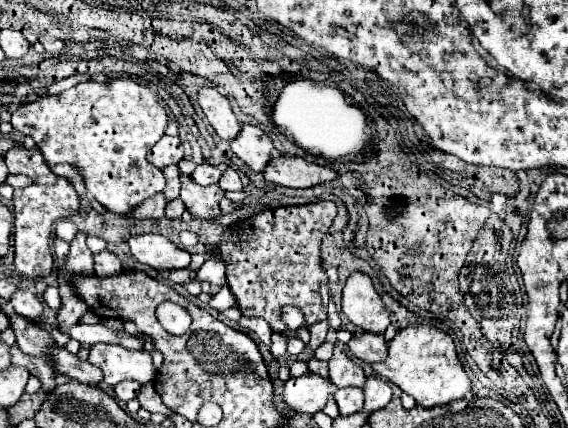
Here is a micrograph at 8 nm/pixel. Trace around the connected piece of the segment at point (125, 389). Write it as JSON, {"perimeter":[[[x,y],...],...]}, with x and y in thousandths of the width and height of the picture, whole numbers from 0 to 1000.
{"perimeter":[[[211,890],[211,895],[201,900],[197,909],[201,909],[204,932],[211,932],[211,937],[229,937],[229,932],[239,928],[239,918],[243,918],[243,909],[246,909],[246,895],[236,895],[236,890]]]}

